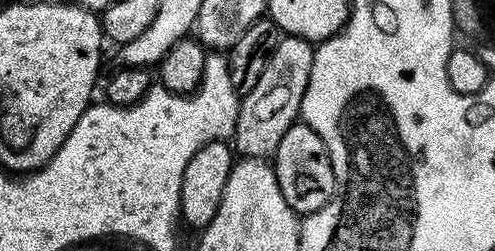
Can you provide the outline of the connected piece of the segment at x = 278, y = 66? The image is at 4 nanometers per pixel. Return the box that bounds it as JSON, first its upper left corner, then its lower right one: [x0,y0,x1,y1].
[232,34,315,159]

